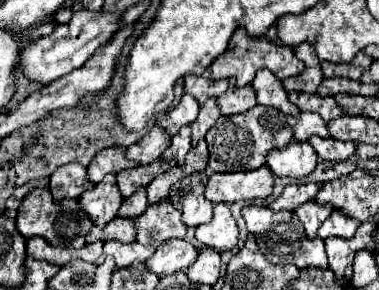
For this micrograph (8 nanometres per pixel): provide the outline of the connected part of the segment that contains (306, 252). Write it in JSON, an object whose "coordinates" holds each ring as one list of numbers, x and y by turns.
{"coordinates":[[245,206,243,208,243,218,247,222,247,230,255,236,259,250,271,264,295,264,299,270,317,266,317,268,327,268,327,256,325,256,325,244,321,238,307,240,303,236,303,224,299,224,299,218,293,212,279,210,273,212,267,206]]}

